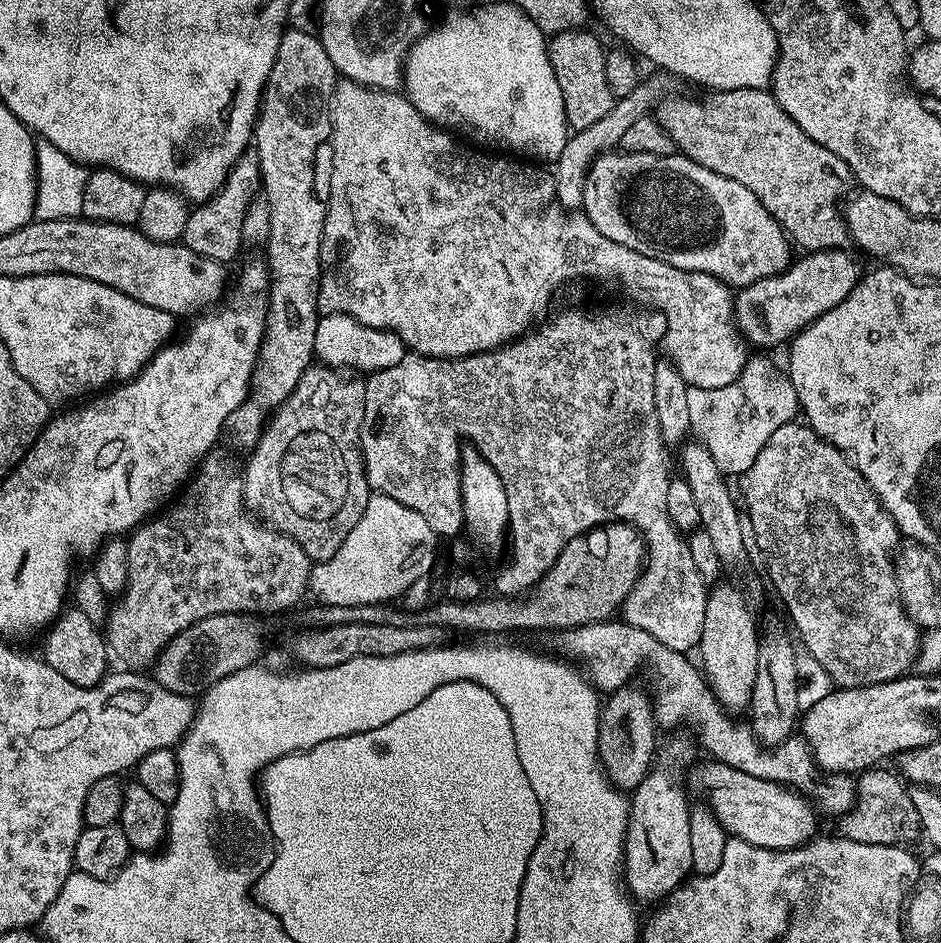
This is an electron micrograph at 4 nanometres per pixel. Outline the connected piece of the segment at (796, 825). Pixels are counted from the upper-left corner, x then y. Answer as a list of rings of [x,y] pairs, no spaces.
[[[712,758],[705,761],[705,764],[691,765],[686,784],[693,793],[701,792],[708,799],[705,800],[707,807],[712,809],[729,837],[770,850],[786,850],[799,848],[817,835],[818,813],[812,801],[799,792],[766,778],[754,778],[754,774],[742,774],[742,770],[718,764]]]

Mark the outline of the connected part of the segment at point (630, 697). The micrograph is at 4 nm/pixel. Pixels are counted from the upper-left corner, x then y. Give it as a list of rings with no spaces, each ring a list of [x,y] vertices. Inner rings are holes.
[[[625,686],[611,693],[603,701],[600,709],[600,730],[598,732],[598,754],[600,765],[608,781],[621,792],[628,794],[646,778],[654,764],[658,752],[656,744],[656,711],[652,708],[652,698],[647,691]]]

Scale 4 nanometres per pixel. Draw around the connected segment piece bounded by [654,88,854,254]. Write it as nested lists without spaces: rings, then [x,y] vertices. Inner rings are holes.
[[[763,88],[713,91],[705,100],[671,96],[661,99],[654,116],[683,155],[698,162],[698,166],[706,166],[706,170],[714,170],[714,174],[722,174],[722,178],[730,178],[746,186],[746,190],[755,194],[768,213],[783,226],[789,241],[797,249],[804,248],[800,250],[811,254],[827,248],[844,248],[849,243],[842,201],[854,188],[850,166],[846,166],[838,154],[830,154],[830,150],[807,136],[802,126],[798,126],[798,122],[794,122],[782,106],[778,106],[771,91]]]

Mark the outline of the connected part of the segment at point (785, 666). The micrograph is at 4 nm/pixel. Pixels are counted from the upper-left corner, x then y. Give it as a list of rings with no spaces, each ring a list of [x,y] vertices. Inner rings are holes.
[[[772,632],[763,637],[758,650],[758,674],[754,678],[754,690],[750,705],[752,733],[766,748],[778,746],[793,735],[798,728],[801,710],[797,701],[798,675],[795,669],[797,645],[784,632]]]

